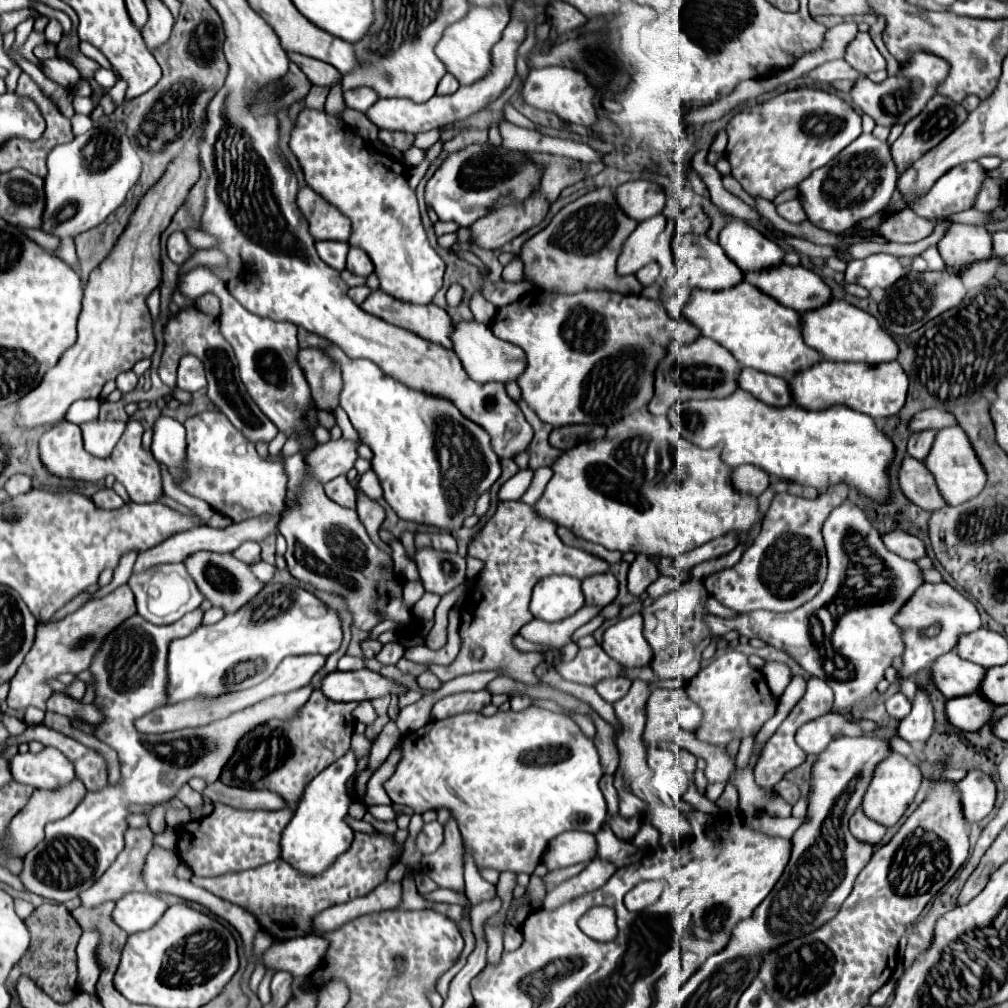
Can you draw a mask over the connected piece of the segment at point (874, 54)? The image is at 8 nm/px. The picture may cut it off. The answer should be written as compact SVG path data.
M860 32L846 48L844 60L858 70L860 74L868 74L868 72L876 72L876 70L884 70L886 68L886 60L882 58L882 54L878 52L878 48L874 46L872 38L868 32Z

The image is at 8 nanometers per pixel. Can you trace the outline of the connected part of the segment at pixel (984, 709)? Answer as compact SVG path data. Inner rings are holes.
M968 694L946 702L946 720L964 732L976 732L988 722L992 710L994 706L984 702L980 694Z

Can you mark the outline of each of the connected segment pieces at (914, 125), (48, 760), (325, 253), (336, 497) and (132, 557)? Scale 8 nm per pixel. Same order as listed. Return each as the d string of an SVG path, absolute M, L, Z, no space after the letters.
M936 94L928 104L926 108L916 116L912 118L906 126L904 126L904 132L900 134L900 138L890 146L892 150L892 158L898 166L898 174L902 174L908 166L914 164L914 160L922 158L928 150L932 150L934 146L938 146L952 130L956 130L964 120L968 118L968 112L964 110L962 104L958 104L958 116L956 116L956 102L950 100L948 96L942 96L942 94Z
M44 746L40 752L18 752L10 760L12 778L20 784L52 790L74 780L74 766L54 746Z
M316 242L316 250L328 266L332 266L334 270L344 270L346 254L350 250L348 242Z
M338 476L332 482L326 482L324 492L336 504L340 504L344 508L356 508L356 492L352 490L352 486L350 486L346 476Z
M130 552L126 554L122 560L120 560L116 570L113 572L113 578L111 582L101 587L97 592L93 594L94 598L101 598L114 591L118 586L124 585L128 582L132 575L133 565L137 559L137 552Z

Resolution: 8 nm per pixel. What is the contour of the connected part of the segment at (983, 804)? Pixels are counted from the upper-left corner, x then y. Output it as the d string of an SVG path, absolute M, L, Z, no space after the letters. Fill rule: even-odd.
M970 770L962 780L956 782L960 792L964 820L968 824L982 820L990 814L996 800L996 784L992 778L980 770Z

